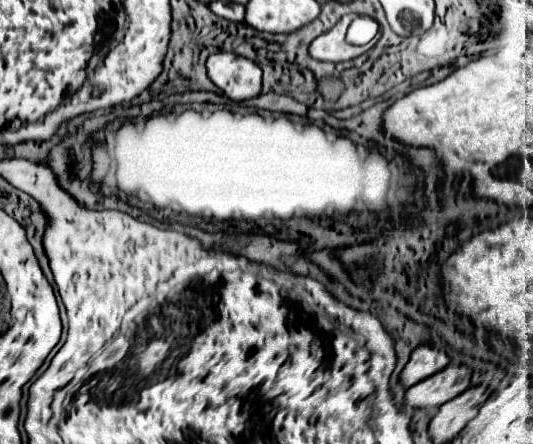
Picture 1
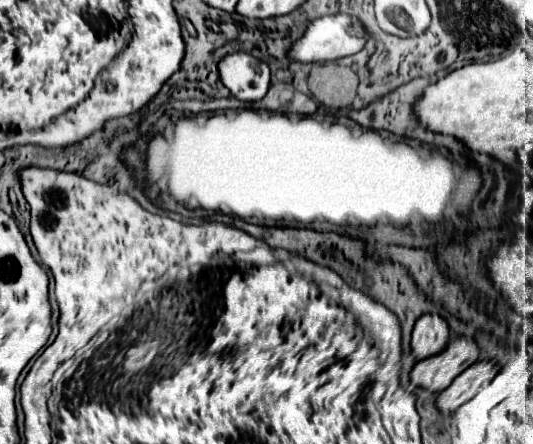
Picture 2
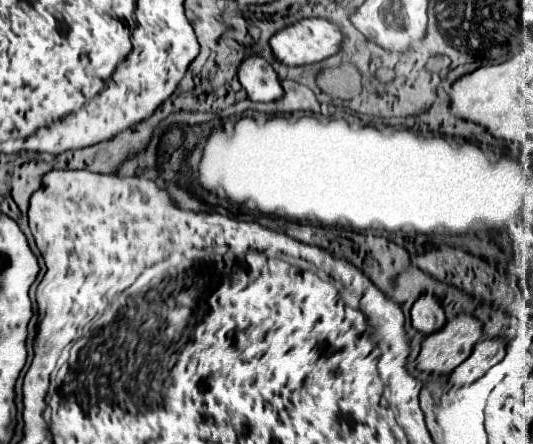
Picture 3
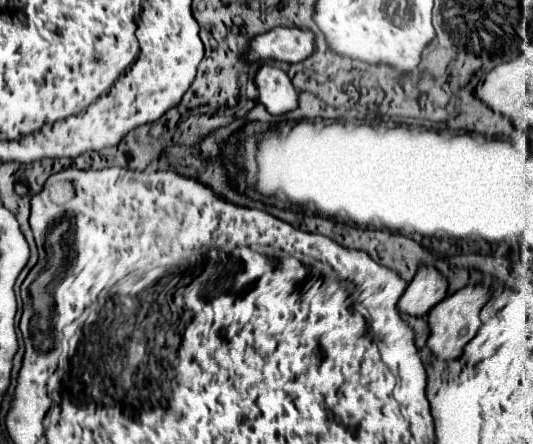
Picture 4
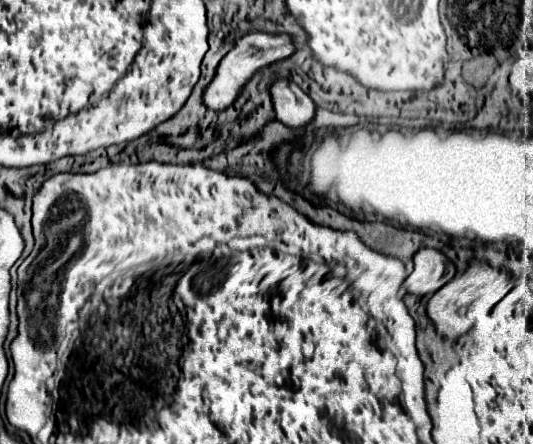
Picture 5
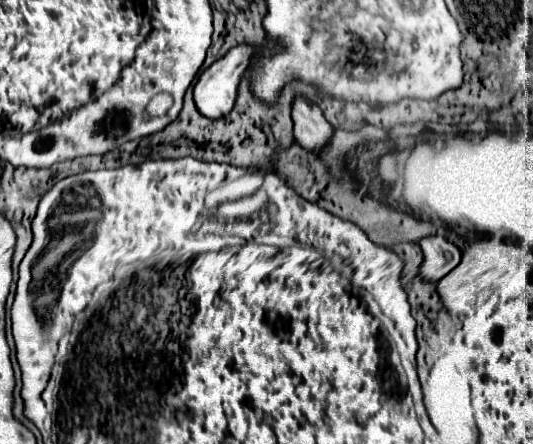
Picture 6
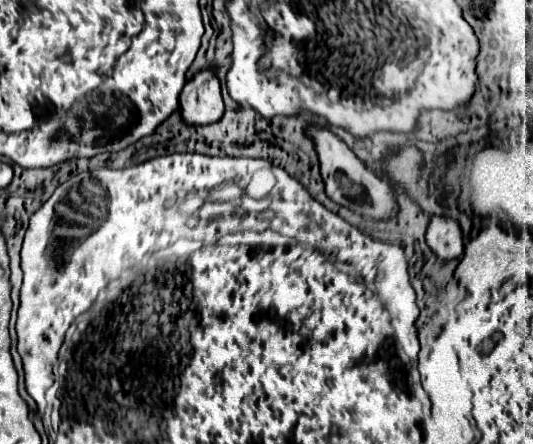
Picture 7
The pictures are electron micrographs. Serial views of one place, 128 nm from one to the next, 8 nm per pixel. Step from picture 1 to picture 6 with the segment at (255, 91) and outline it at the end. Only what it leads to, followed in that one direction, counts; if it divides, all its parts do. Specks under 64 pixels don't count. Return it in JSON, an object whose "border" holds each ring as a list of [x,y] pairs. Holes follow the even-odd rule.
{"border":[[[296,96],[292,102],[292,122],[294,140],[310,152],[324,148],[326,140],[332,136],[332,124],[324,118],[318,104],[304,96]]]}

